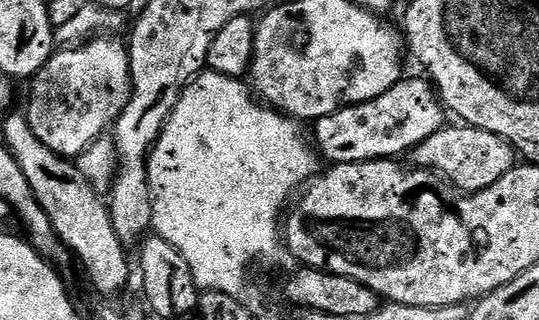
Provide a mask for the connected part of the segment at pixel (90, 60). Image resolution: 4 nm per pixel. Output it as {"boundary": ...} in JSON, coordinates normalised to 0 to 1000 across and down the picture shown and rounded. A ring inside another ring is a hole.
{"boundary":[[[176,116],[152,141],[139,141],[130,153],[104,156],[102,169],[91,178],[91,191],[83,191],[80,213],[67,234],[58,238],[54,269],[58,269],[58,288],[50,297],[46,356],[54,378],[54,397],[61,403],[61,416],[69,416],[69,434],[91,466],[98,466],[98,478],[119,491],[145,491],[154,481],[158,466],[165,466],[174,453],[182,434],[189,434],[200,419],[202,400],[221,369],[221,356],[228,347],[228,331],[236,325],[236,309],[243,300],[243,163],[237,138],[230,125],[226,134],[221,116]]]}

